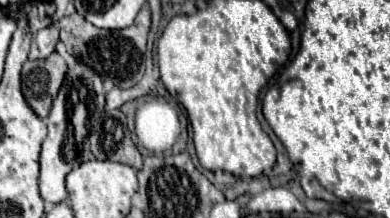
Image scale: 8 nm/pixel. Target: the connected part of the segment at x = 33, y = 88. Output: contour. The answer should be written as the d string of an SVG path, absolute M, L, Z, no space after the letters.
M52 53L48 59L42 59L42 61L24 63L22 95L30 105L30 109L40 119L48 117L52 101L64 83L66 71L68 71L68 65L58 53Z

